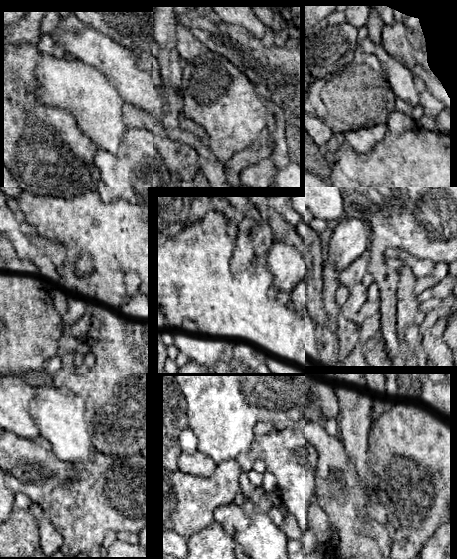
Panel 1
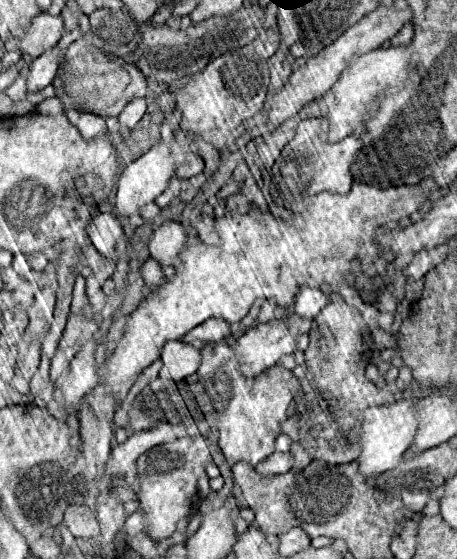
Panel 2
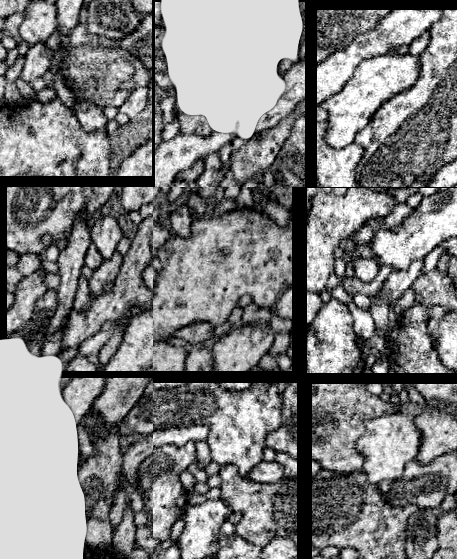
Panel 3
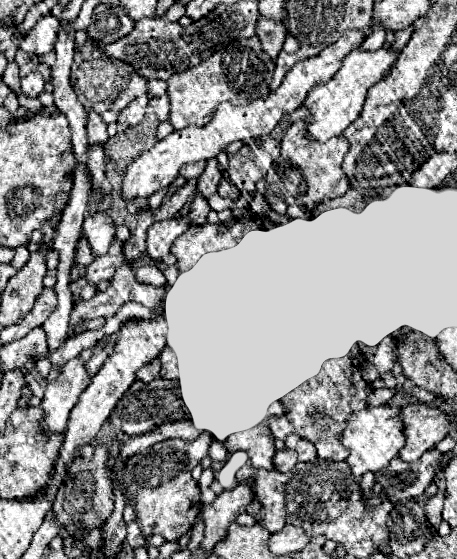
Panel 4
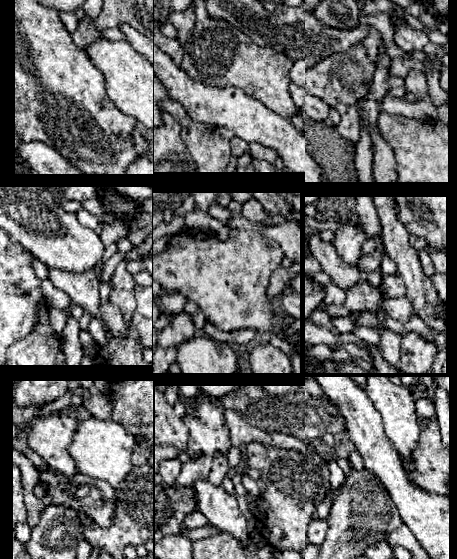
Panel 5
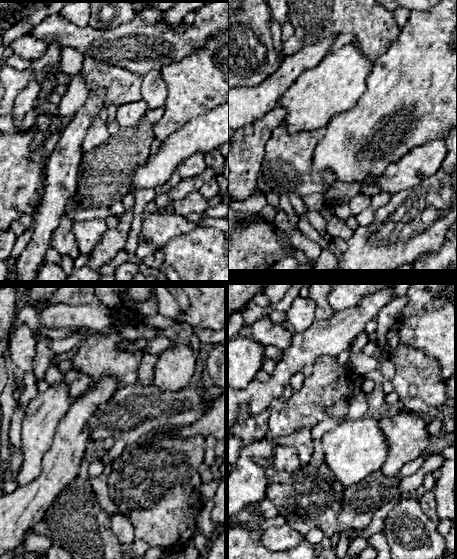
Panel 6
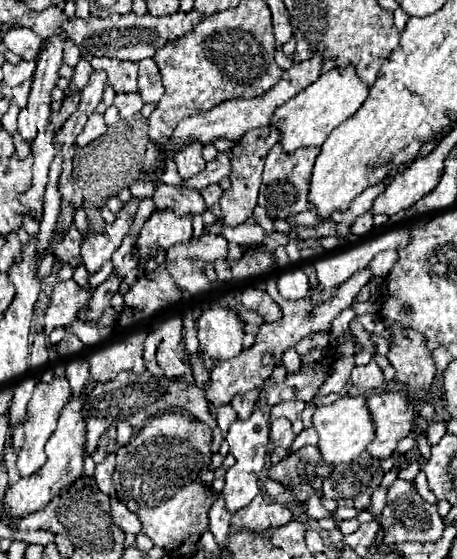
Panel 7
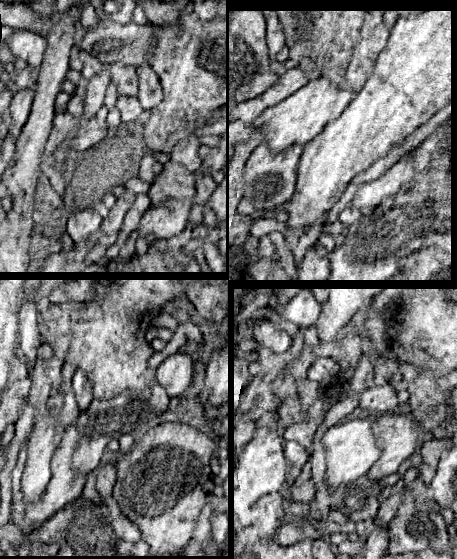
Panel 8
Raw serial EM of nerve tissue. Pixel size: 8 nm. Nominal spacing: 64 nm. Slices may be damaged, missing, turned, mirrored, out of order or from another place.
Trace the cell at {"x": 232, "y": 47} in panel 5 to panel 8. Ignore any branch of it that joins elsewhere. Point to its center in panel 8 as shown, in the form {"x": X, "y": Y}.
{"x": 204, "y": 66}

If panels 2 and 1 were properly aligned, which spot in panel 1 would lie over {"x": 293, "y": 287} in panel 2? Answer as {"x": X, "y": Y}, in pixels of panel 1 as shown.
{"x": 165, "y": 308}

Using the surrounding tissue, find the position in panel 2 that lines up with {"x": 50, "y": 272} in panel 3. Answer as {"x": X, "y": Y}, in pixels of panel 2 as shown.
{"x": 45, "y": 270}

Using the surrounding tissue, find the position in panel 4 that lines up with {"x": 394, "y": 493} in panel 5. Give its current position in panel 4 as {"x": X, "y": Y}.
{"x": 53, "y": 490}

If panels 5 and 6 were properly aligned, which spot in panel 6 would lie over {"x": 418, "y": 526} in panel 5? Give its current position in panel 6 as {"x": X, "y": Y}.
{"x": 24, "y": 531}

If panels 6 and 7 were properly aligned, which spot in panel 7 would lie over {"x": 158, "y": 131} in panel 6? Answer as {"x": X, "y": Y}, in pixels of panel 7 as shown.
{"x": 156, "y": 125}

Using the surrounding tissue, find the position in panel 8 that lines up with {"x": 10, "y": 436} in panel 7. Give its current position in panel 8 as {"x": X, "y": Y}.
{"x": 15, "y": 452}

